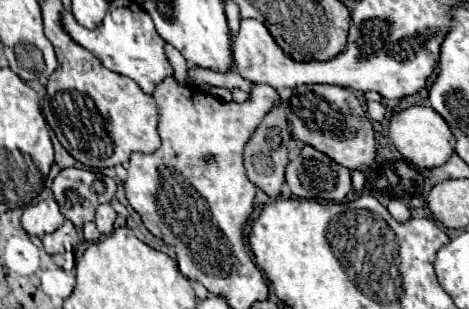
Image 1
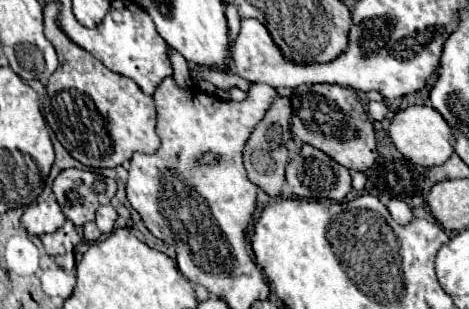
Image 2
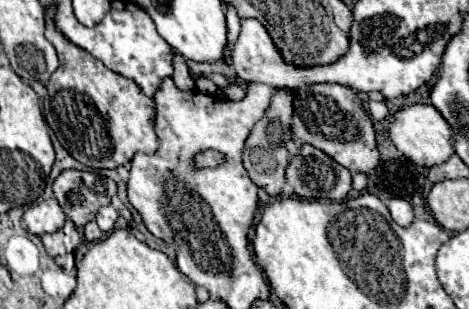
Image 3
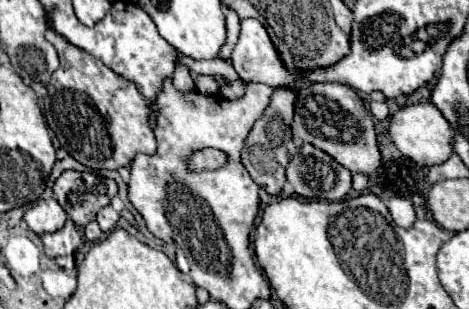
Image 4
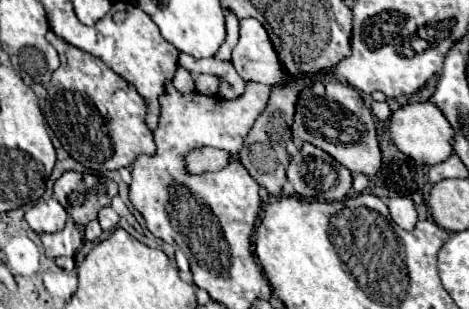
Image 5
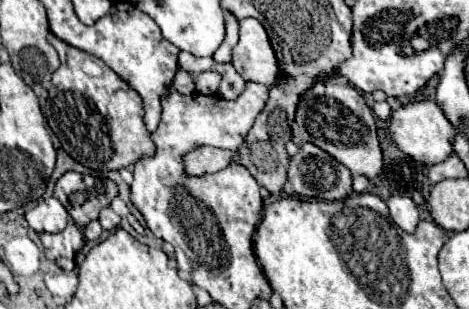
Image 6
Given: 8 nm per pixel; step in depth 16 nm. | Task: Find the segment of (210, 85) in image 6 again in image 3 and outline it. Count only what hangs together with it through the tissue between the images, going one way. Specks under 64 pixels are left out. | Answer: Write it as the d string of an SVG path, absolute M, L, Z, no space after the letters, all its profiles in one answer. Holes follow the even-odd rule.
M196 76L196 90L204 92L204 94L216 94L218 86L210 78L206 78L206 76Z

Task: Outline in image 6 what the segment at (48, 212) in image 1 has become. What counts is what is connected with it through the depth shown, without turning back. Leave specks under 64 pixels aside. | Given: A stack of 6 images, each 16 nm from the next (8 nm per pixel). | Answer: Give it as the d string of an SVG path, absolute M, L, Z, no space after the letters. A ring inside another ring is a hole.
M48 198L48 200L39 200L34 208L30 208L25 213L24 218L28 222L28 226L32 230L40 232L62 232L68 224L70 214L66 212L66 208L60 204L60 200L56 198Z

